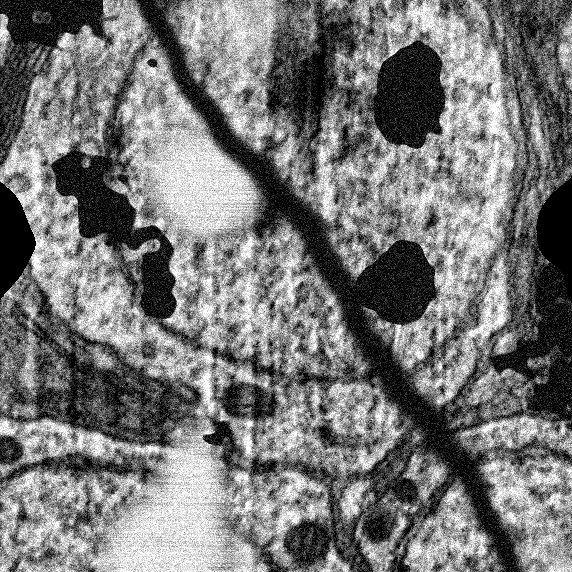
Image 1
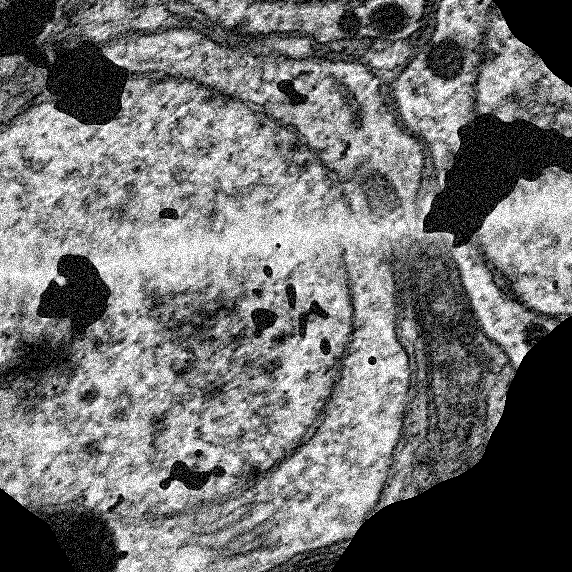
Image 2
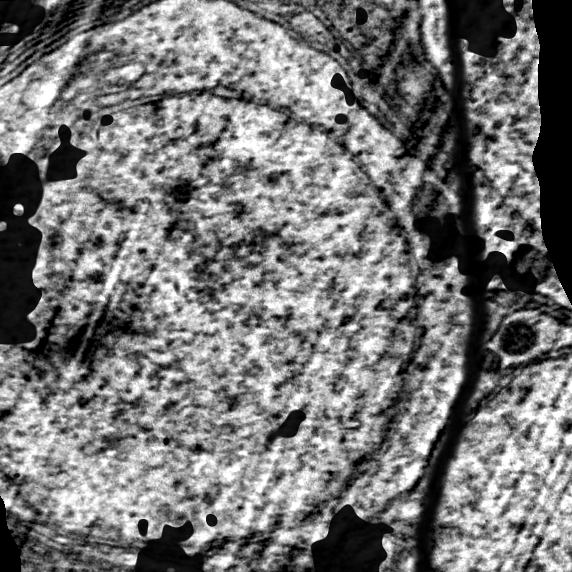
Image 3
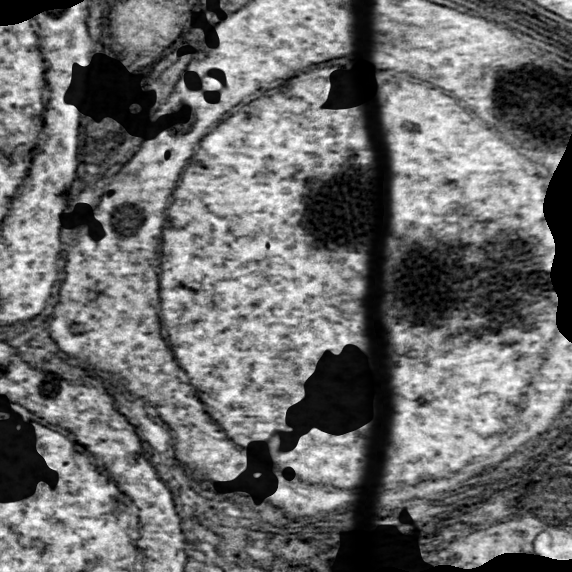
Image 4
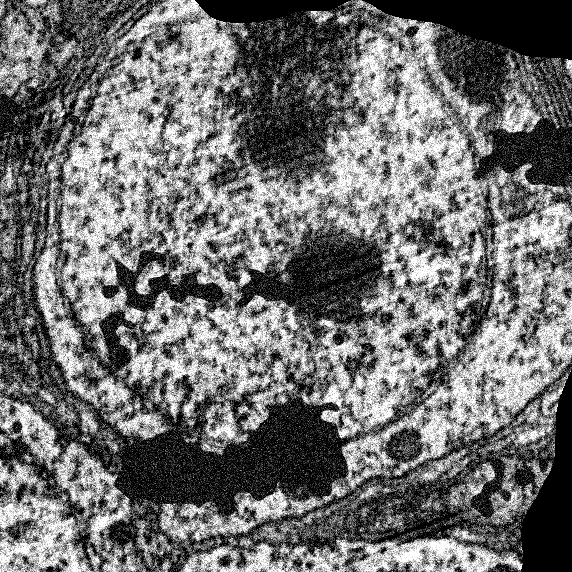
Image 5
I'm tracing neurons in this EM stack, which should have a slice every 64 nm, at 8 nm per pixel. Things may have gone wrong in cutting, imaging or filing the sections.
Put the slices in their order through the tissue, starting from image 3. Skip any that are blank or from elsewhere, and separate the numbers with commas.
3, 2, 1, 4, 5

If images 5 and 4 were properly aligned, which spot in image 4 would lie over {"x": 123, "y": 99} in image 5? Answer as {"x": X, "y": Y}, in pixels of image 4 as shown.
{"x": 436, "y": 443}

